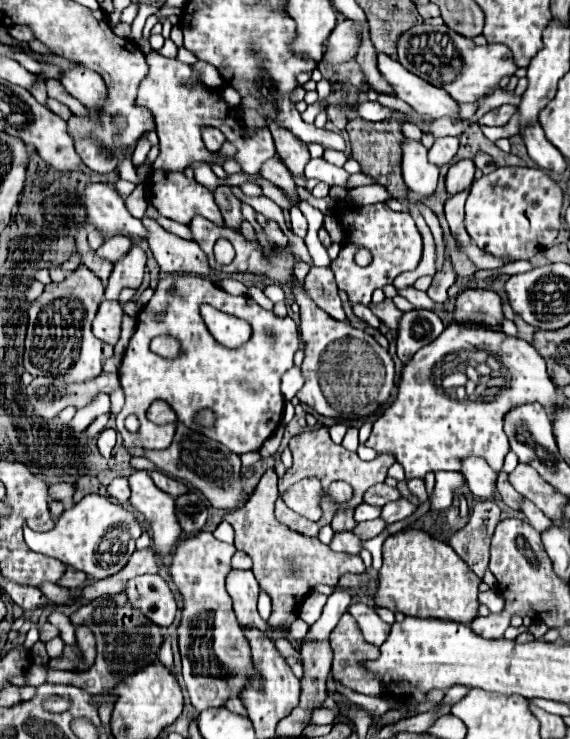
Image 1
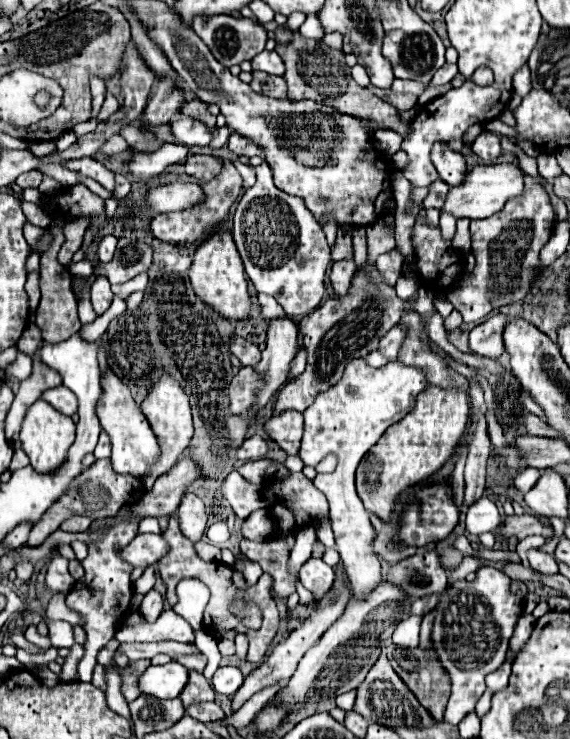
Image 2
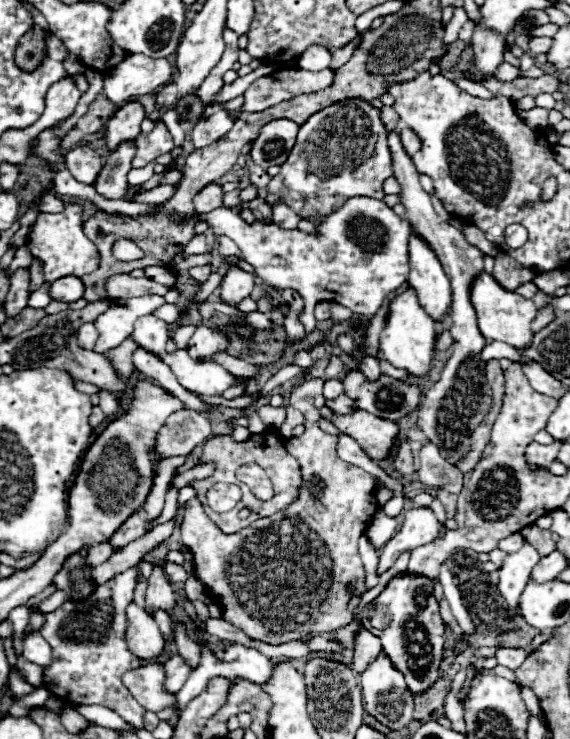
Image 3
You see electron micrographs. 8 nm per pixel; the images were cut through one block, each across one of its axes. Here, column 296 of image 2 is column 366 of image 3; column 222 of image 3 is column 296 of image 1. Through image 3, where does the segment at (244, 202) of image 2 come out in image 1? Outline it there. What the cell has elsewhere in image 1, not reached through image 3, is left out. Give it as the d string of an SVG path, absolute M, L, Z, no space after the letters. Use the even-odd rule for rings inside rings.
M292 206L292 208L290 208L290 218L292 218L292 232L294 232L296 236L304 238L304 236L306 236L306 230L308 230L308 224L306 224L304 214L302 214L296 206Z

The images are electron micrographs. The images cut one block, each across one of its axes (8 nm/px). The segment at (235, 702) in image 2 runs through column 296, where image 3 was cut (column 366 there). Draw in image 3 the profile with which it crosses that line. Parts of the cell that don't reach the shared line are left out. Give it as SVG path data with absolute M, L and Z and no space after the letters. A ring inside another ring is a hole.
M360 626L356 632L356 640L354 640L352 668L356 672L362 672L368 666L368 662L372 662L372 658L376 658L376 654L380 654L380 652L382 652L380 638L376 638L372 632L368 632L364 626Z

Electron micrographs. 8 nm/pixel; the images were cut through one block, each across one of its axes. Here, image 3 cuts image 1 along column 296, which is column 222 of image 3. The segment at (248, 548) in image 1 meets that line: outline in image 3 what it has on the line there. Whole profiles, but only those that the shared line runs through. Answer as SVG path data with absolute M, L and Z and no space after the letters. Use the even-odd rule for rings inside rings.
M310 378L294 386L290 392L290 404L298 408L306 418L304 436L292 437L284 442L286 450L300 462L304 476L300 498L292 506L264 520L256 520L250 524L250 528L244 528L236 534L222 534L220 528L204 514L202 504L196 498L192 498L184 506L184 516L180 524L182 544L190 548L198 578L206 582L206 586L210 588L212 600L216 600L222 606L222 618L232 626L238 626L250 638L268 644L298 640L304 638L304 634L328 634L338 630L340 626L350 624L352 616L346 612L346 604L352 598L352 594L348 594L344 586L348 582L356 582L358 588L356 594L364 592L364 566L358 554L358 538L370 526L378 510L376 484L374 478L362 468L342 462L336 454L338 438L318 428L320 408L326 404L326 398L322 396L322 386L324 386L324 378Z

